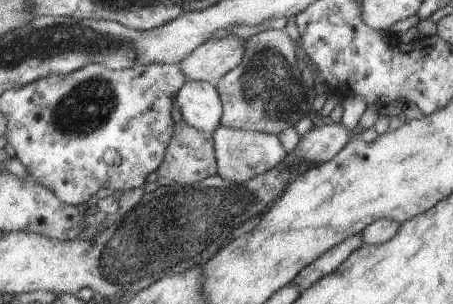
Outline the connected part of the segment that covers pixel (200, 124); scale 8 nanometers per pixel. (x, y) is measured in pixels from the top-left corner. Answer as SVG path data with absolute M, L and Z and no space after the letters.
M186 81L175 94L174 106L178 107L181 118L196 130L212 132L219 125L221 102L216 87L206 81Z

